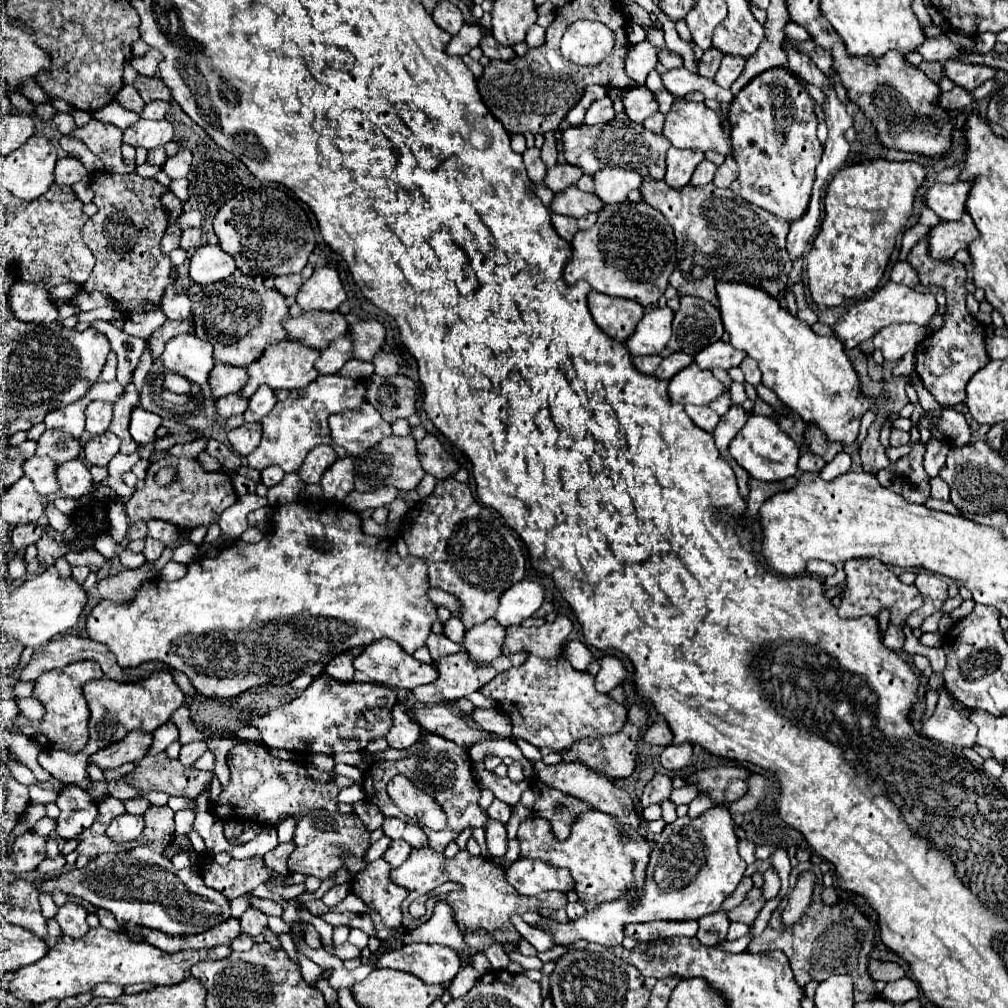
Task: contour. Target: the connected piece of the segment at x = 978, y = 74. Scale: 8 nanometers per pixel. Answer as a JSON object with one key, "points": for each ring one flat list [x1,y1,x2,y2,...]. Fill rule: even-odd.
{"points":[[949,60,949,62,945,62,943,68,945,68,945,76,949,80,953,80,955,84,959,84,967,90,975,90,977,86,981,86,981,82,985,82,997,74,989,66,969,64,969,62,961,62,961,60]]}

